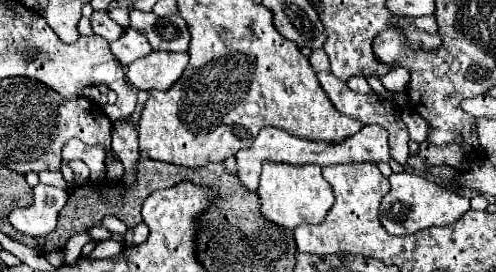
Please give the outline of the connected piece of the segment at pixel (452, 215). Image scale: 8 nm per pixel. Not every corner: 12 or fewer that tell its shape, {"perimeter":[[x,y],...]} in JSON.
{"perimeter":[[390,174],[380,224],[394,236],[454,224],[468,198]]}

